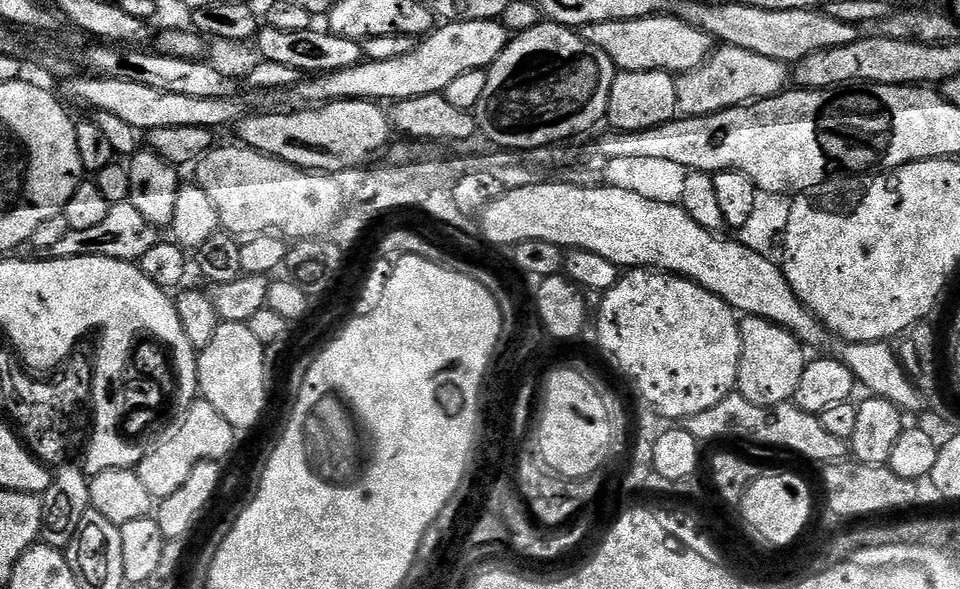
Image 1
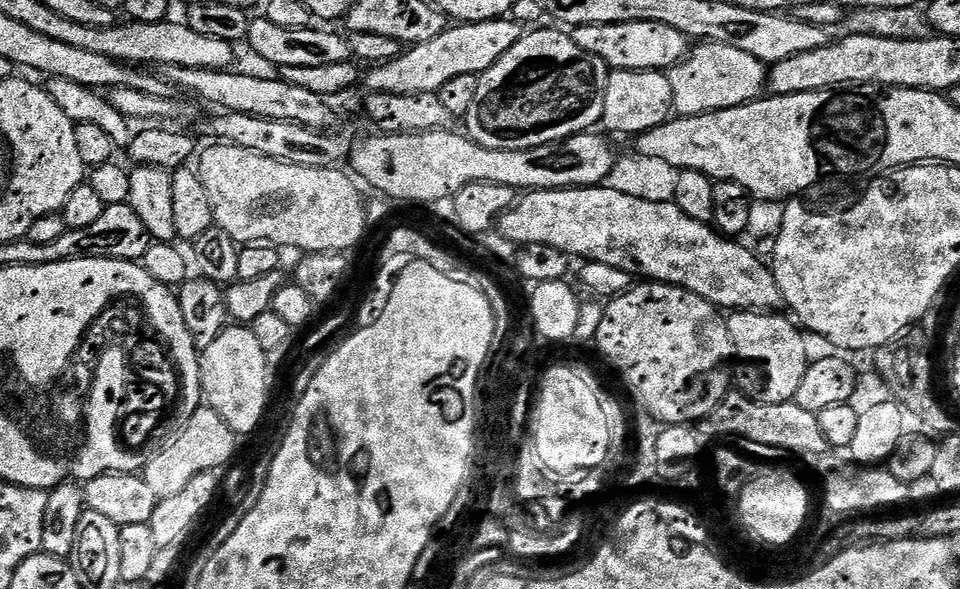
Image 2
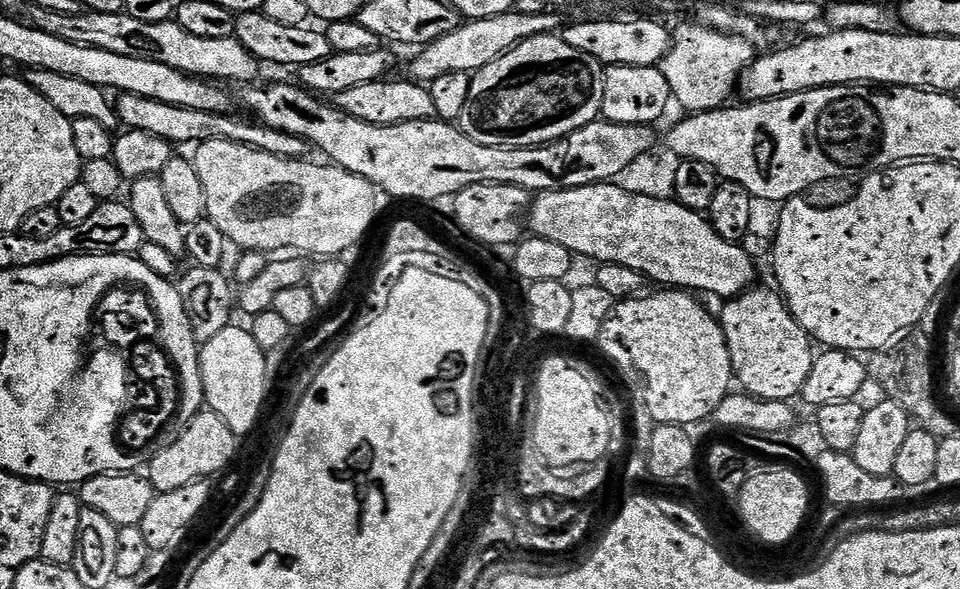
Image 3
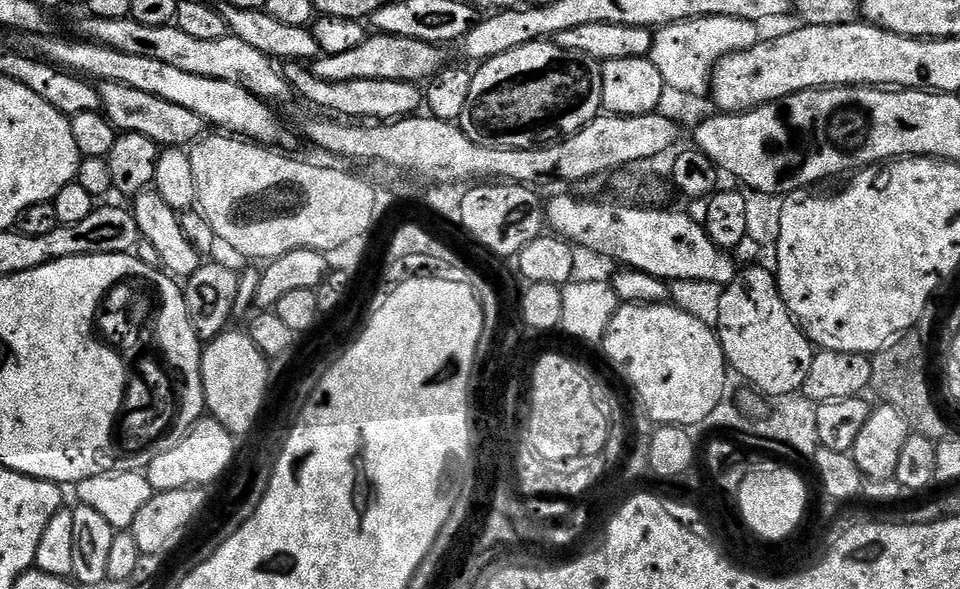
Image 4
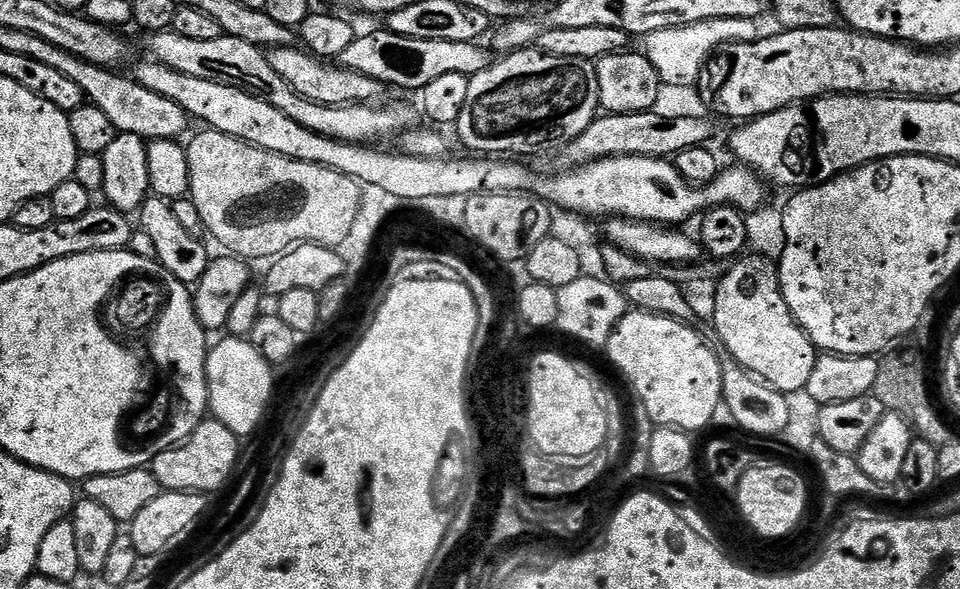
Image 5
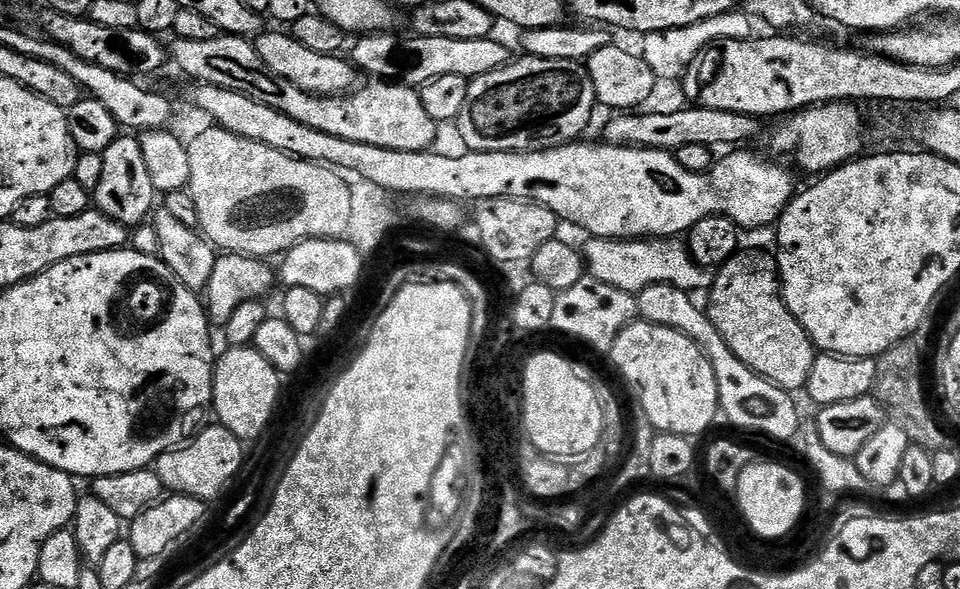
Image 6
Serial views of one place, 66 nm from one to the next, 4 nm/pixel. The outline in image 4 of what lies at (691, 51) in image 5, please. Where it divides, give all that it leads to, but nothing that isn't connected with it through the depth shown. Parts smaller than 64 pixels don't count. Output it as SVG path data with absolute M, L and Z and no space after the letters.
M704 16L663 25L653 35L648 58L658 67L665 87L706 96L710 90L713 66L730 53L741 52L758 44L762 36L758 28L755 21L729 16Z

